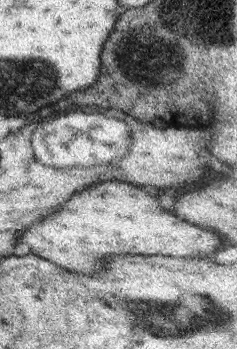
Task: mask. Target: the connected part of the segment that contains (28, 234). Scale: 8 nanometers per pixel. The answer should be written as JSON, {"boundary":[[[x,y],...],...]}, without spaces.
{"boundary":[[[105,181],[105,183],[95,183],[91,187],[85,187],[83,191],[75,193],[67,203],[63,203],[55,213],[49,217],[37,221],[37,223],[27,226],[27,229],[19,231],[17,243],[27,243],[31,253],[63,267],[75,273],[85,273],[91,275],[95,269],[97,259],[107,257],[107,255],[169,255],[169,257],[203,257],[213,253],[219,245],[221,239],[205,229],[199,229],[167,211],[155,201],[155,197],[147,195],[143,189],[119,181]]]}

